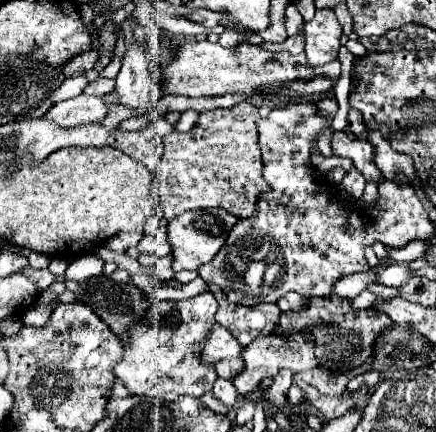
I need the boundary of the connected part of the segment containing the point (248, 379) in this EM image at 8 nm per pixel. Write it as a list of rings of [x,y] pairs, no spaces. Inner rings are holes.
[[[296,333],[292,337],[284,337],[284,335],[268,335],[268,337],[258,337],[254,339],[250,345],[244,347],[242,351],[242,361],[244,361],[244,369],[242,373],[238,373],[238,377],[234,377],[234,387],[240,395],[246,395],[250,391],[254,391],[262,379],[274,377],[278,373],[280,367],[288,367],[294,373],[300,373],[304,369],[312,369],[318,367],[318,359],[314,357],[314,345],[310,343],[310,339],[306,339],[306,335]]]

